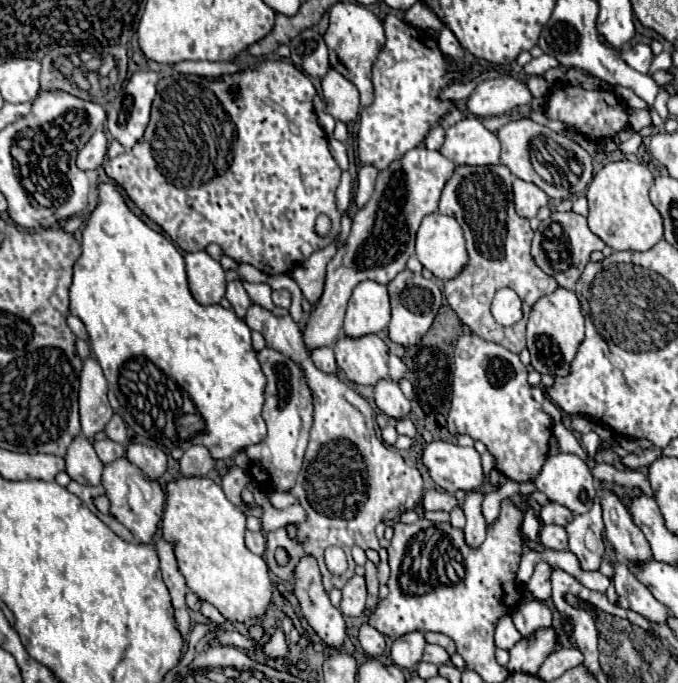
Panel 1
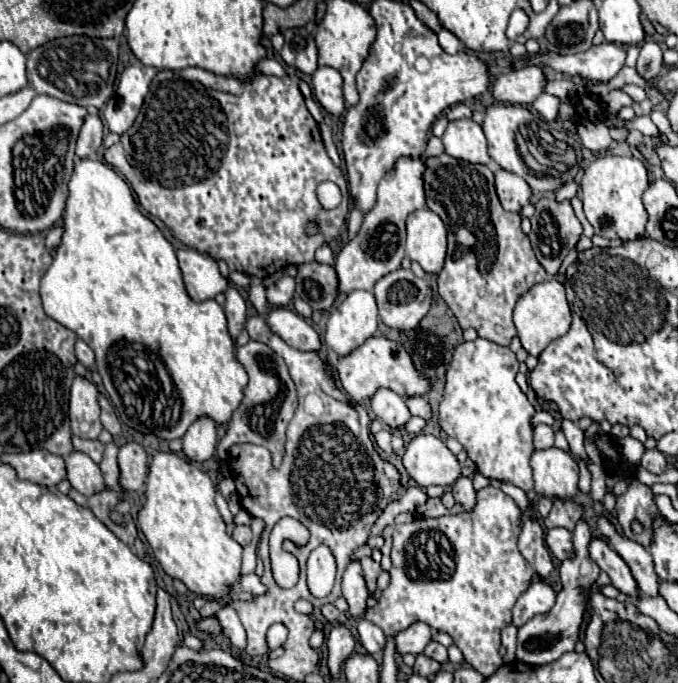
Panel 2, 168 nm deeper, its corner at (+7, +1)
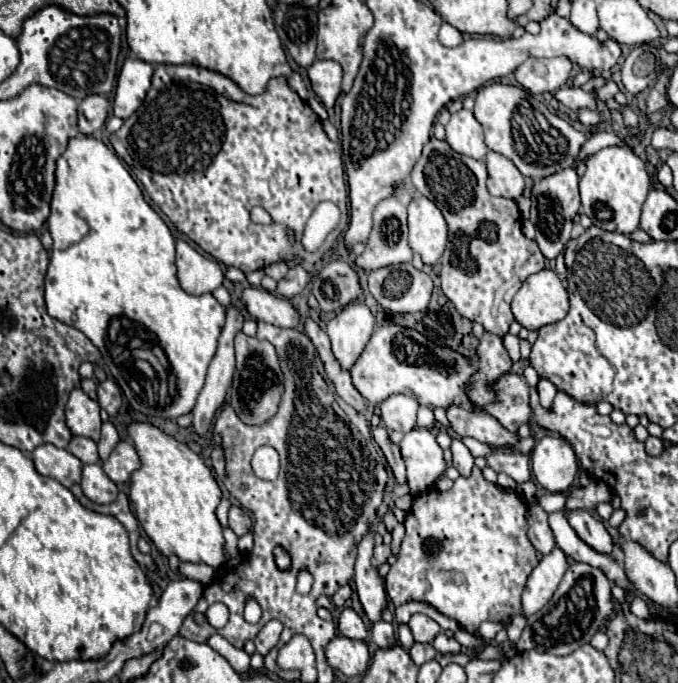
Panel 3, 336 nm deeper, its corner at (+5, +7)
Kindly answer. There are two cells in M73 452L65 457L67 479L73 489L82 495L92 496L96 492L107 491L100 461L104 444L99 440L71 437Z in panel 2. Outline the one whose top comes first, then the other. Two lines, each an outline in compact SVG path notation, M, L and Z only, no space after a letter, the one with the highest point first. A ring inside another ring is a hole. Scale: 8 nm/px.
M73 435L71 441L73 451L85 453L94 463L100 464L104 451L104 444L102 444L102 442L99 440L82 439L77 435Z
M73 451L65 457L67 479L73 489L82 495L92 496L107 491L102 470L88 455Z

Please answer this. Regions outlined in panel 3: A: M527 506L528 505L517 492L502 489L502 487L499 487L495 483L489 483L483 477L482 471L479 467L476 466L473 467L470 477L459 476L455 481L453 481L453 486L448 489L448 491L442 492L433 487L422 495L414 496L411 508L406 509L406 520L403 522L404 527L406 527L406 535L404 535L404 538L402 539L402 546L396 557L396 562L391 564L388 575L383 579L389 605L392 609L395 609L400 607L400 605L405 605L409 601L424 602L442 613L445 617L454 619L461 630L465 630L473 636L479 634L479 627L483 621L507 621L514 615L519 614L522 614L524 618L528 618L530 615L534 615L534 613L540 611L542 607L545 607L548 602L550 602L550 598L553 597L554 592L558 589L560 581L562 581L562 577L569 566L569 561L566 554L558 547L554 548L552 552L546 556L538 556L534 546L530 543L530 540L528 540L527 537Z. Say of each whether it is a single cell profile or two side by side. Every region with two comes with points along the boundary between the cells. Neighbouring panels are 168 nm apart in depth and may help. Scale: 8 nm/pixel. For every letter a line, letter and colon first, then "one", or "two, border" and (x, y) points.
A: two, border (540, 557), (529, 573), (520, 595), (521, 613)

